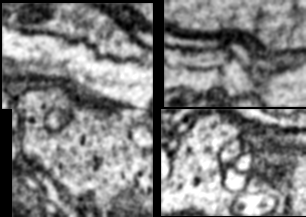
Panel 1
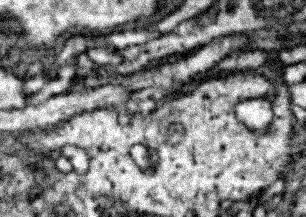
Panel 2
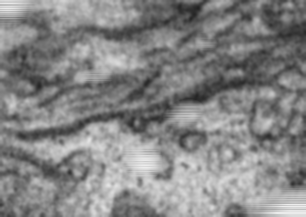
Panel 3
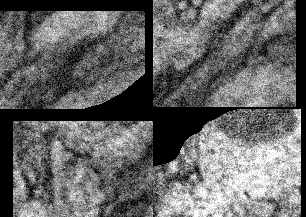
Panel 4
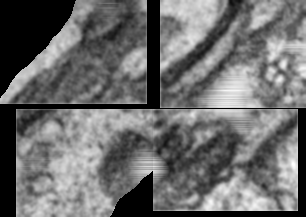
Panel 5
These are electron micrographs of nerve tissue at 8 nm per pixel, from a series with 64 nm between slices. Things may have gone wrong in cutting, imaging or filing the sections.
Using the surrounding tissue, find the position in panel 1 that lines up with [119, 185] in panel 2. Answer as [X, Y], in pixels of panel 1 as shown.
[190, 186]

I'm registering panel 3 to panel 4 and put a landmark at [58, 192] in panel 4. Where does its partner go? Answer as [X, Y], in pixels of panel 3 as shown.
[297, 119]

